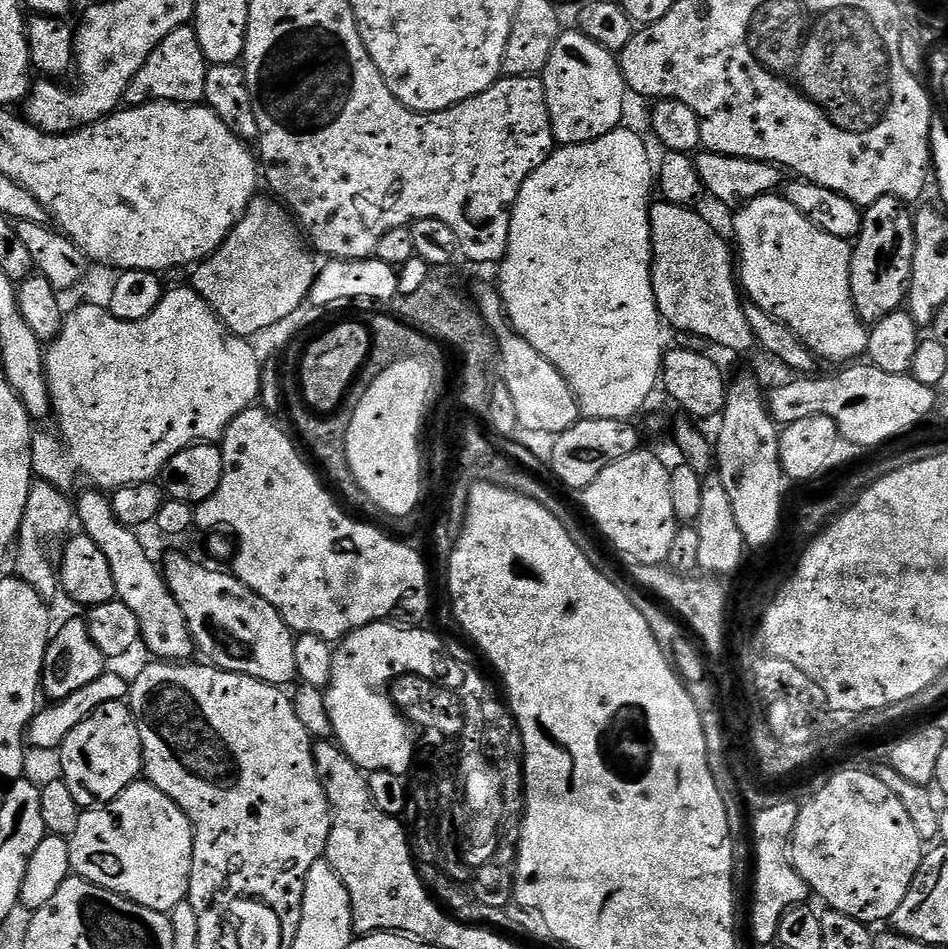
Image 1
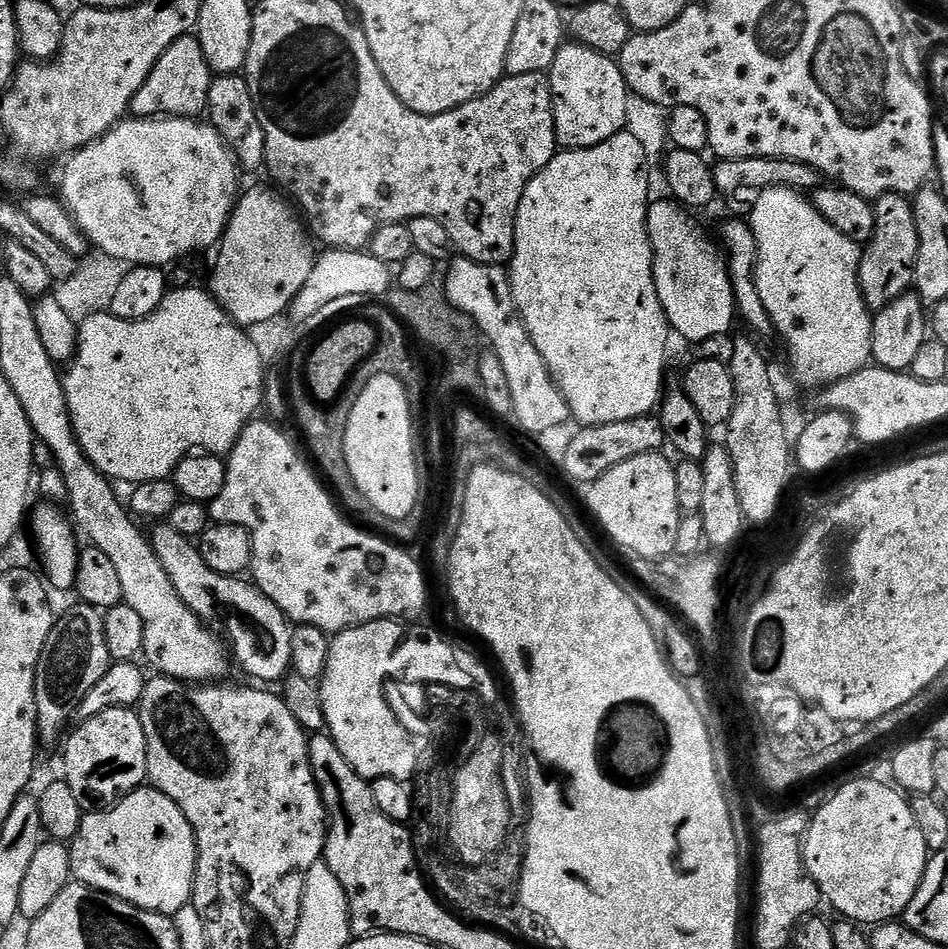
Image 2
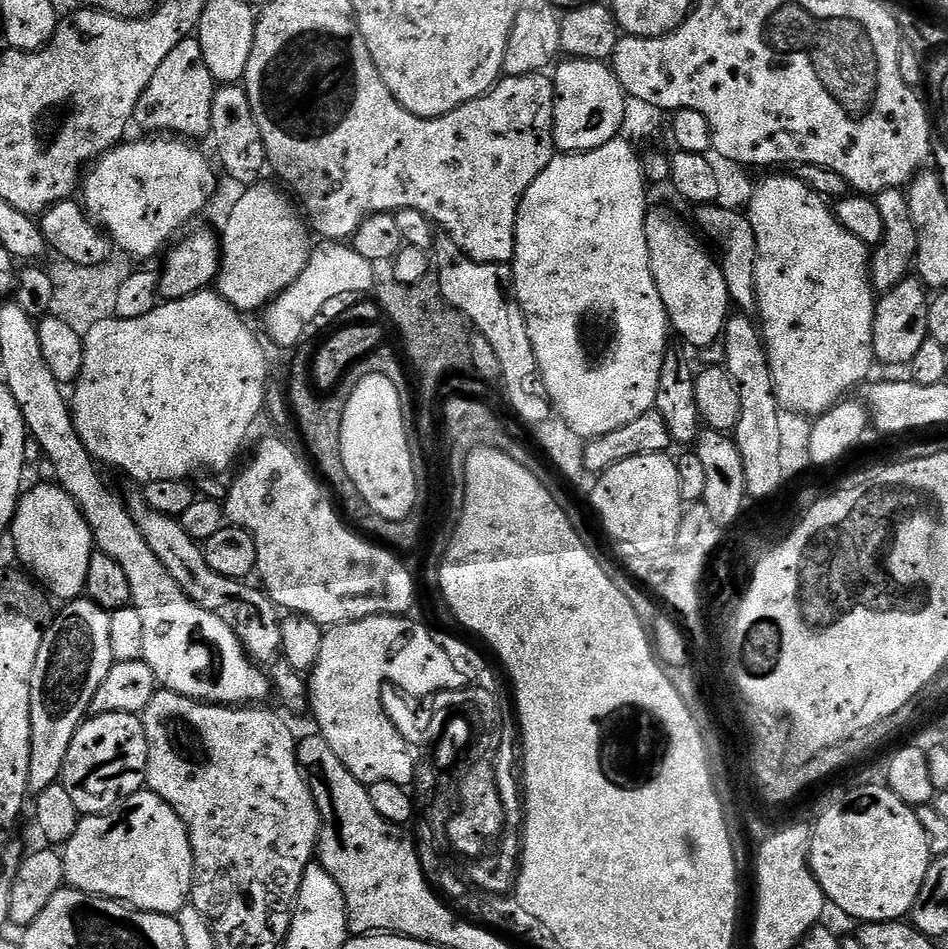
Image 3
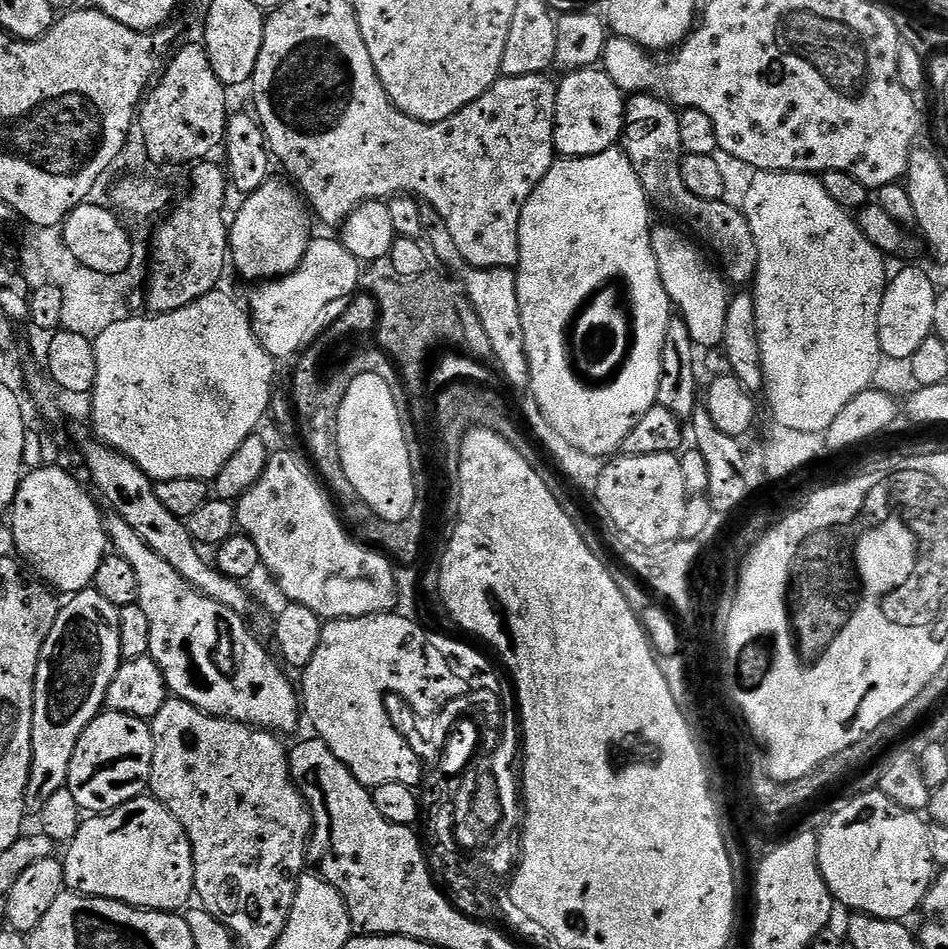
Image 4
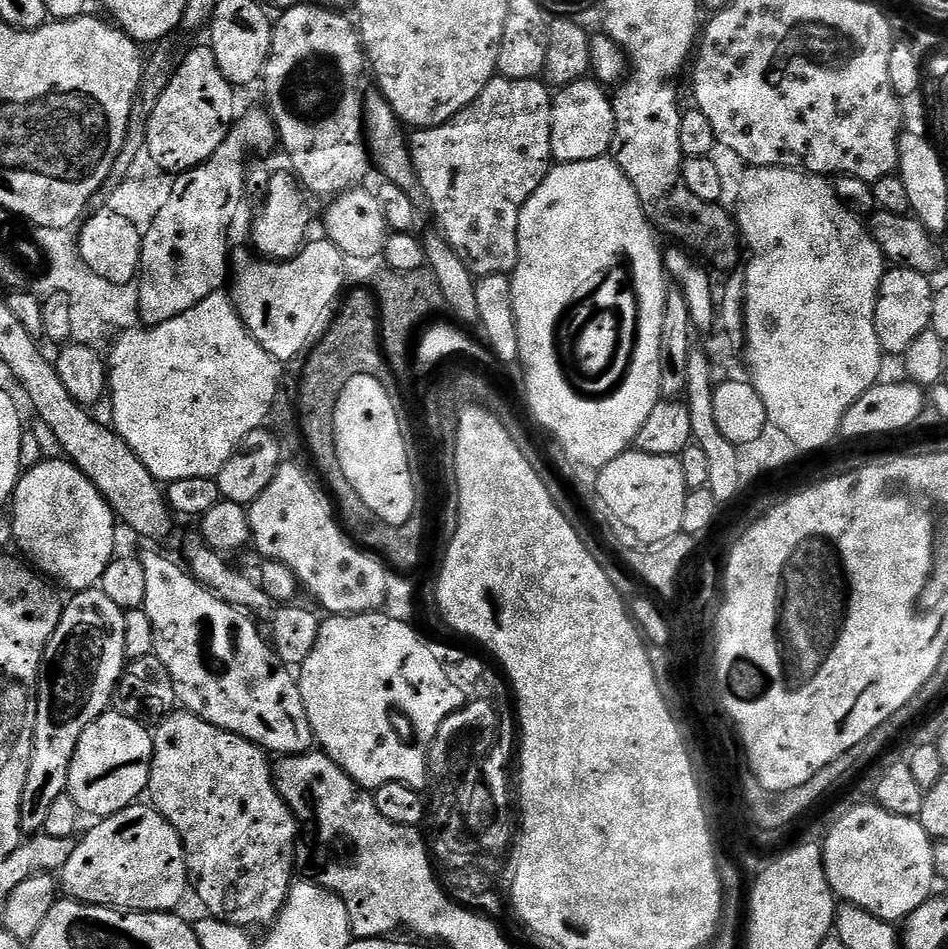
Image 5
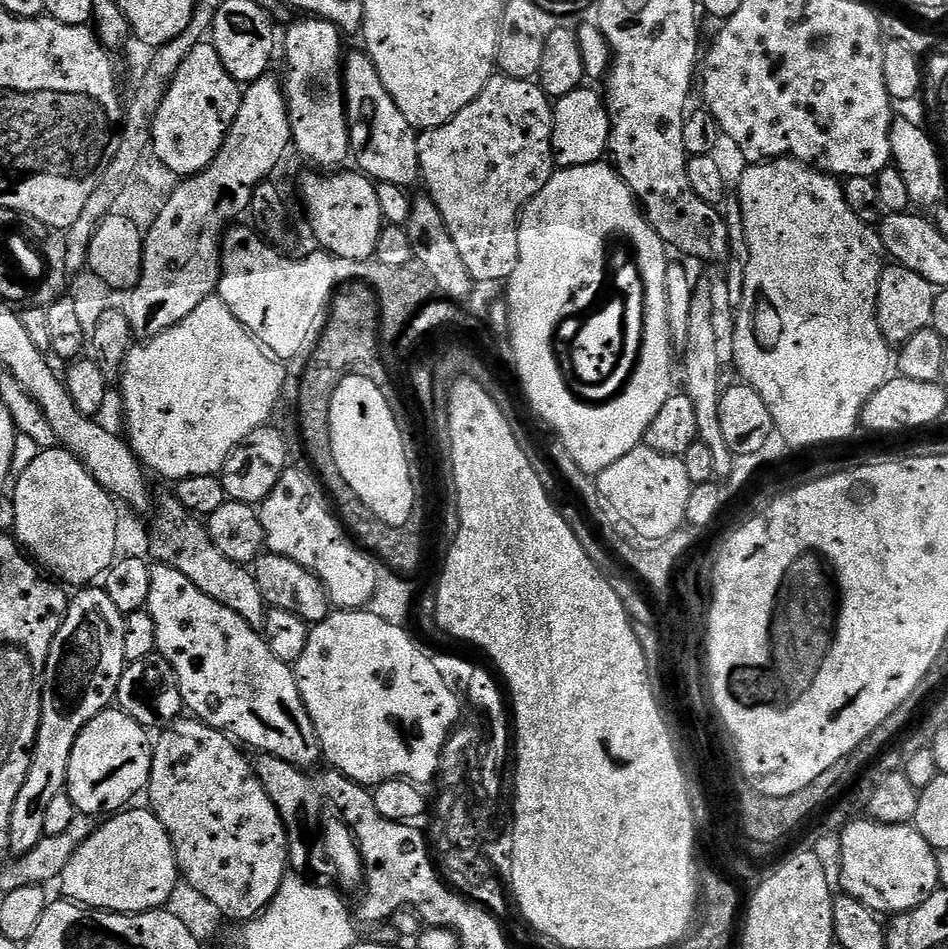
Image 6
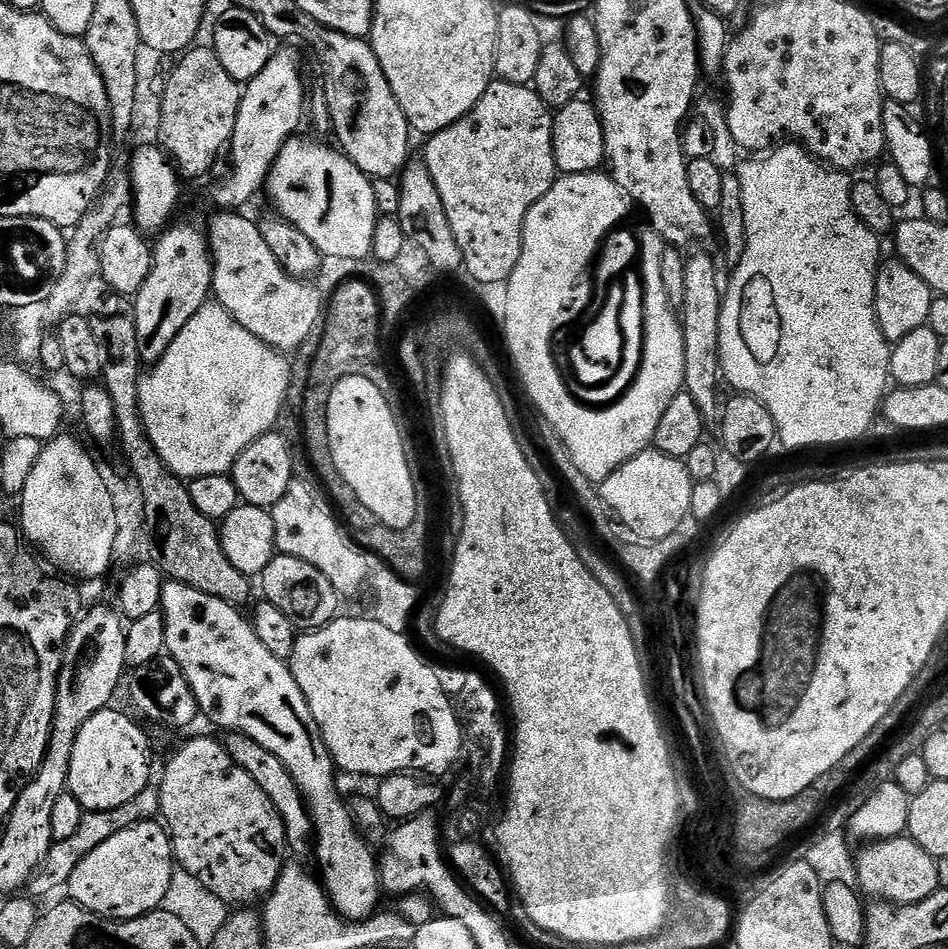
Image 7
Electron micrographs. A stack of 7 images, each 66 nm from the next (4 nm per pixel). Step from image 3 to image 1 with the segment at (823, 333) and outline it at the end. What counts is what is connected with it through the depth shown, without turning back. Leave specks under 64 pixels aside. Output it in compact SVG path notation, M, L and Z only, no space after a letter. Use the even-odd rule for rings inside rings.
M780 194L759 196L747 201L740 210L732 228L736 231L738 280L747 299L766 310L766 314L770 314L790 330L794 330L800 341L821 361L852 362L863 357L868 351L869 329L856 312L852 301L850 262L853 245L842 238L834 238L834 234L826 234L826 230L814 226L814 222L810 222L806 214L794 210L792 203Z

